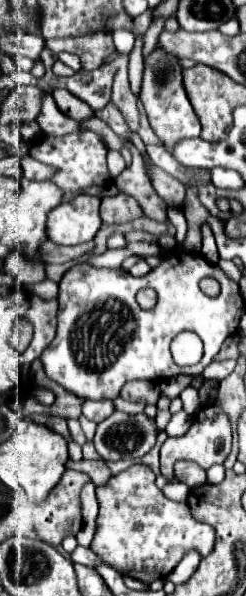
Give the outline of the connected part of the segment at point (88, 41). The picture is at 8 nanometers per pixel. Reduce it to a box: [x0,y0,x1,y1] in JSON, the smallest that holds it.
[45,31,115,69]

